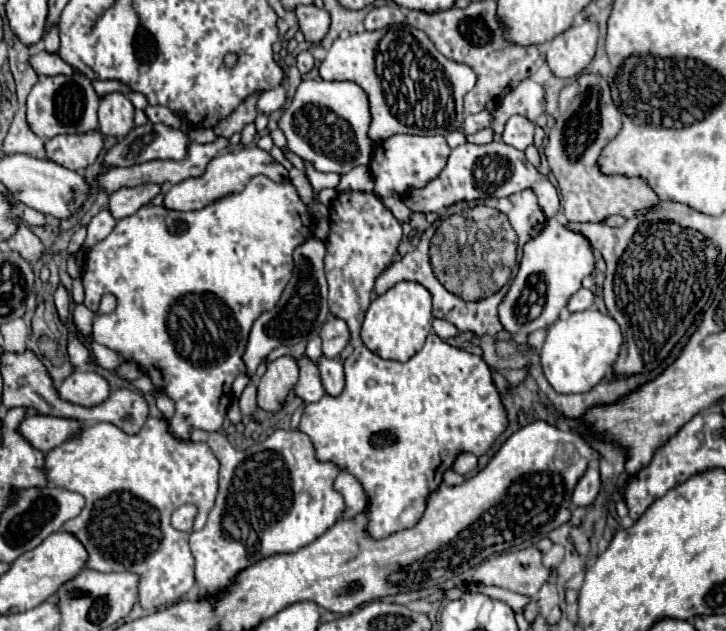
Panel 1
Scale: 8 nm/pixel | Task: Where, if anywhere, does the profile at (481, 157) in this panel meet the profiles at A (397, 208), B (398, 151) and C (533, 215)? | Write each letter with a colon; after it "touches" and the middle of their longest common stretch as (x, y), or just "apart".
A: touches (404, 204)
B: touches (429, 179)
C: touches (534, 195)

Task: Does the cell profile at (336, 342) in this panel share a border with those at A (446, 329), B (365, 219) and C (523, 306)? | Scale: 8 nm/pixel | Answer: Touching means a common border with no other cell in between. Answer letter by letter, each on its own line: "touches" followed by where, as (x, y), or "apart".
A: apart
B: touches (346, 325)
C: apart

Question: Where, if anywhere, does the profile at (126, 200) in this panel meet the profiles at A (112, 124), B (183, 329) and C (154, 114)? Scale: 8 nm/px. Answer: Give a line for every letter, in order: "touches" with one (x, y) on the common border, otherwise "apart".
A: apart
B: touches (134, 212)
C: apart

